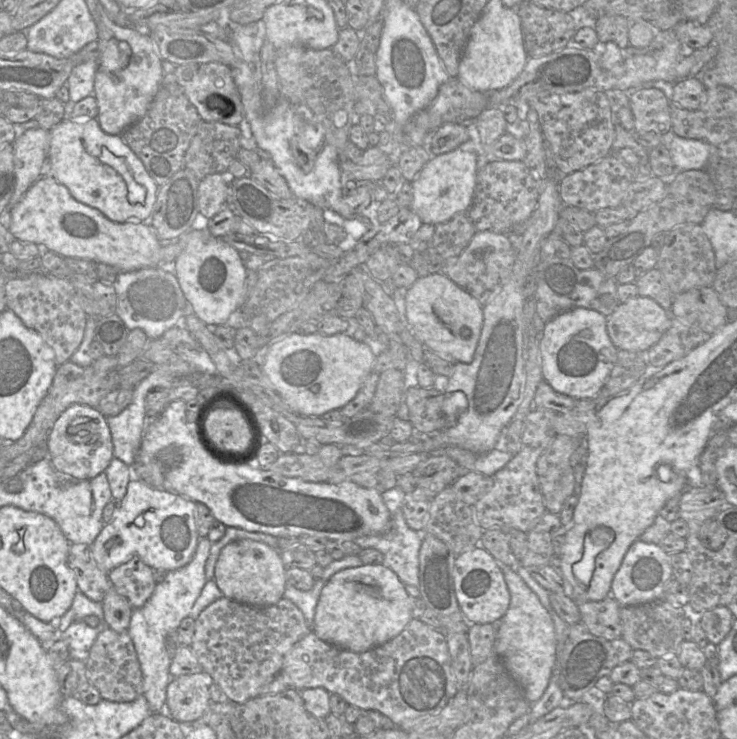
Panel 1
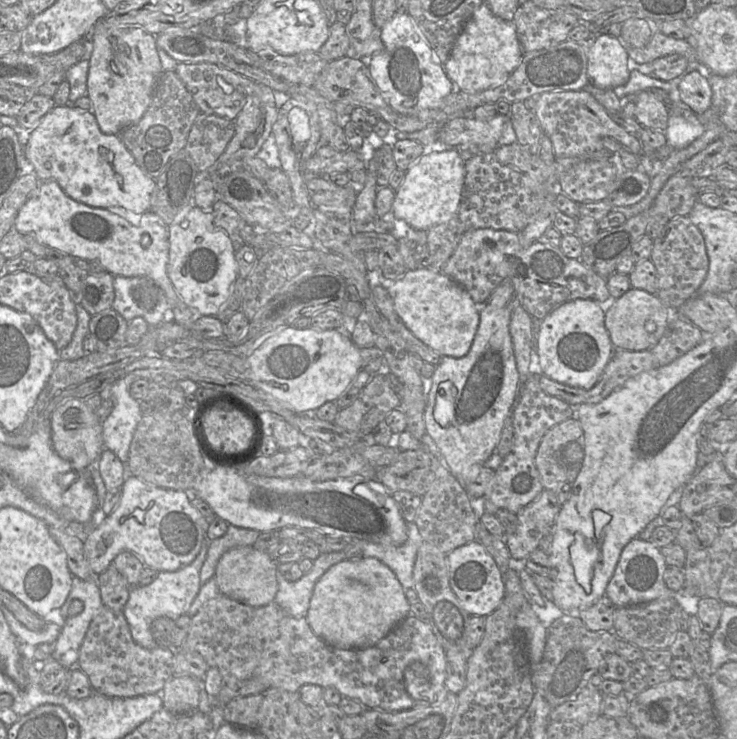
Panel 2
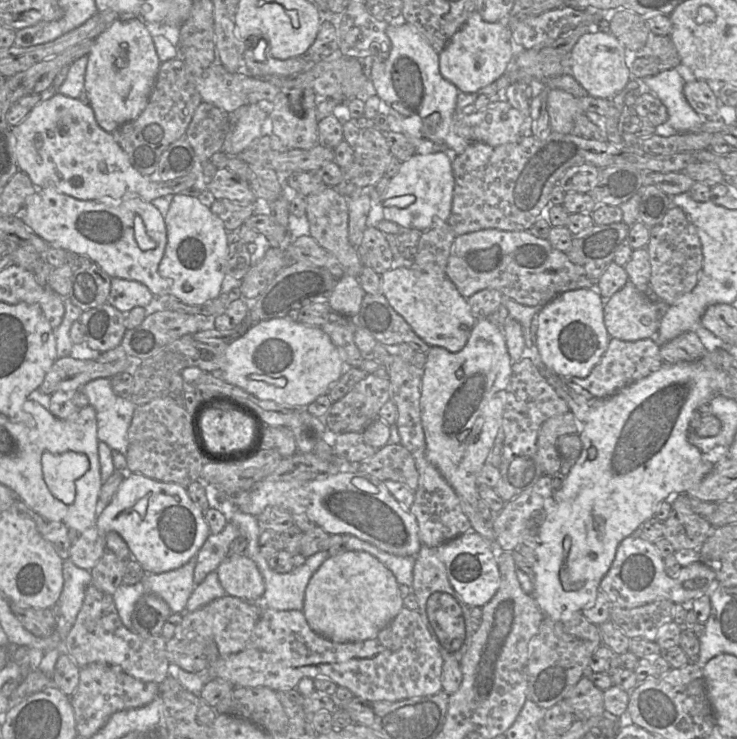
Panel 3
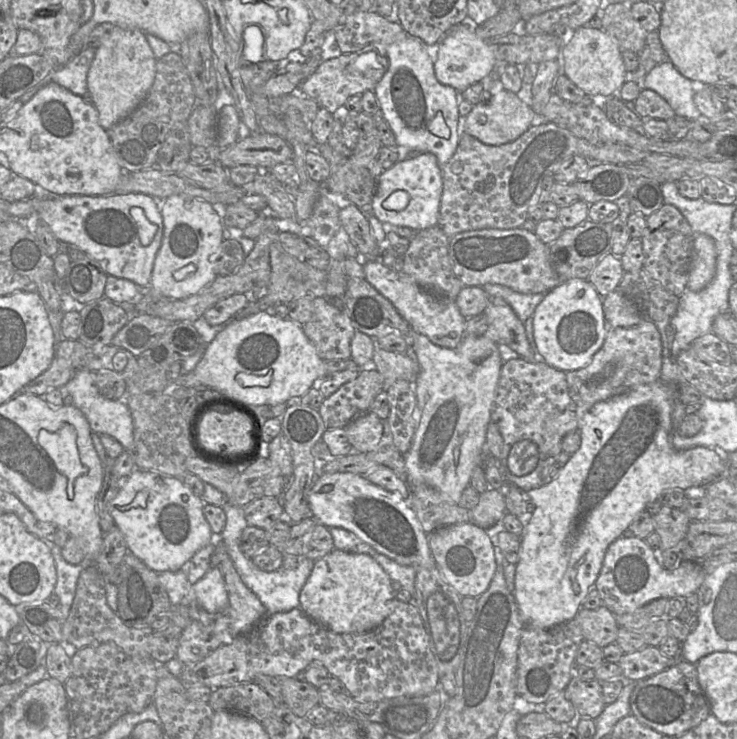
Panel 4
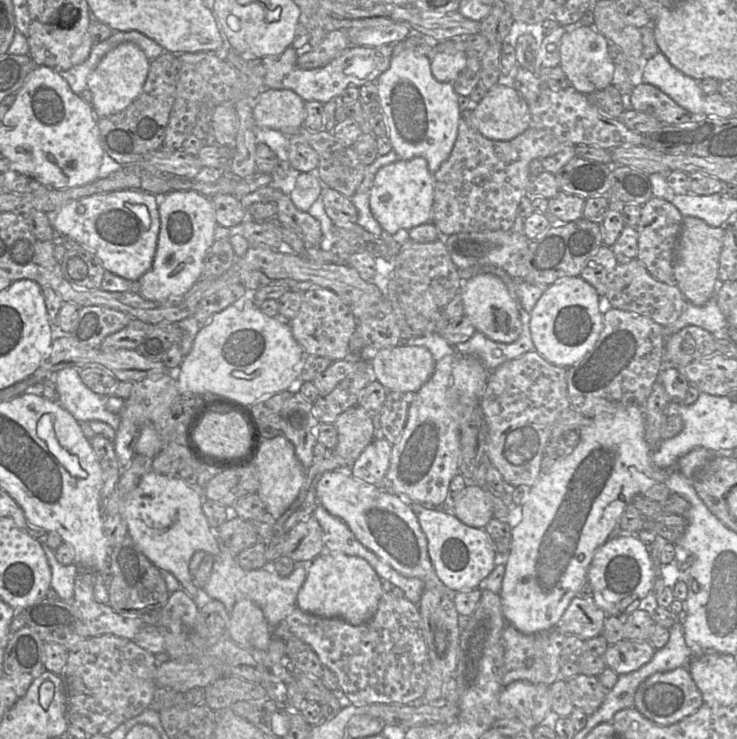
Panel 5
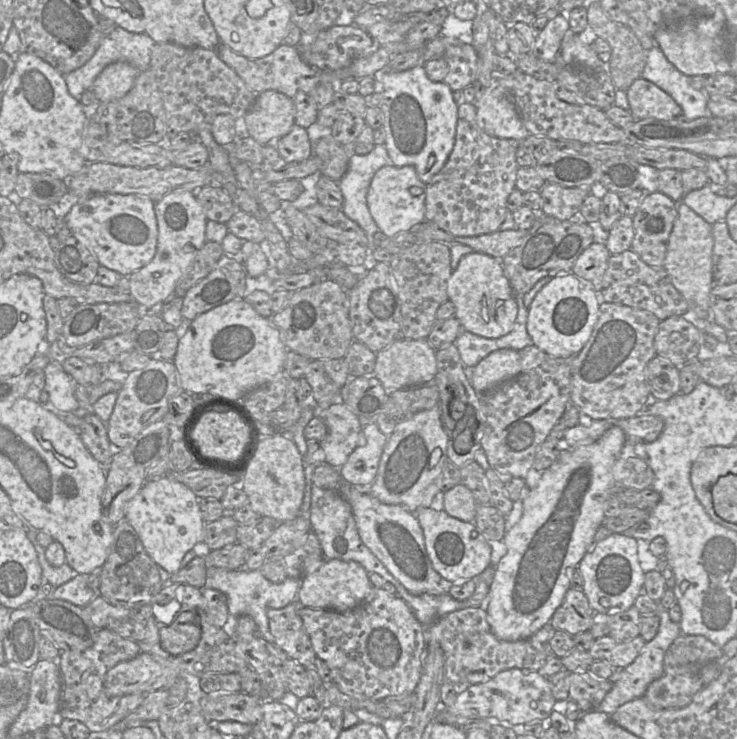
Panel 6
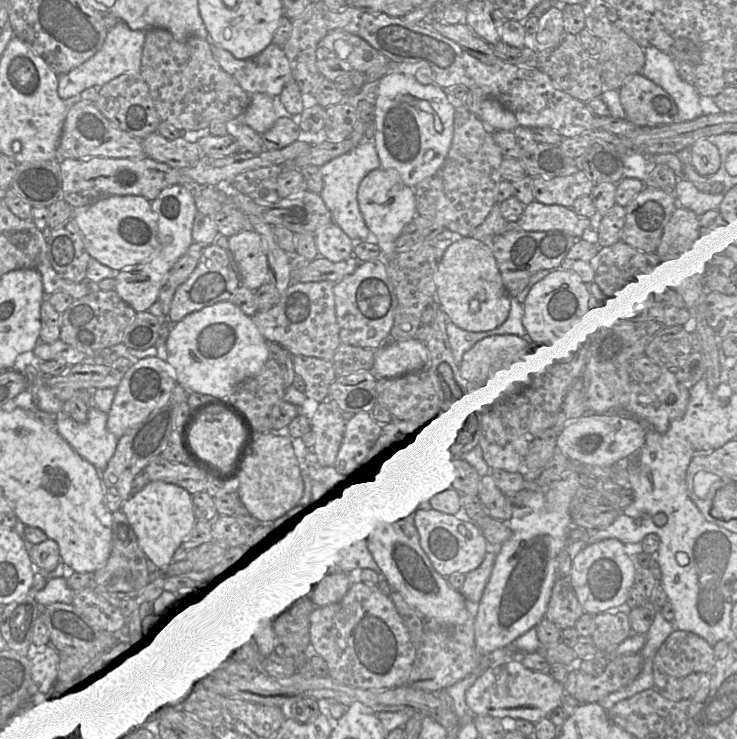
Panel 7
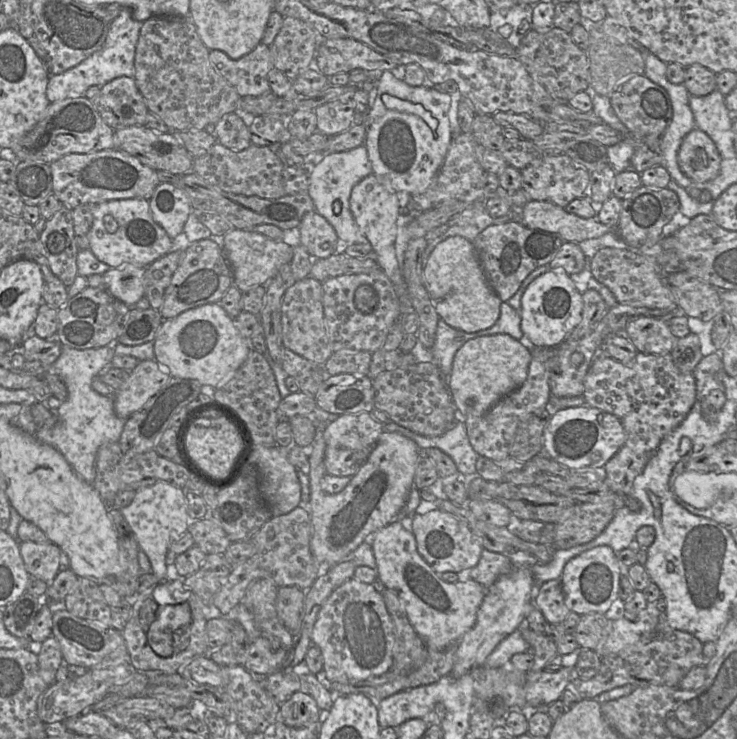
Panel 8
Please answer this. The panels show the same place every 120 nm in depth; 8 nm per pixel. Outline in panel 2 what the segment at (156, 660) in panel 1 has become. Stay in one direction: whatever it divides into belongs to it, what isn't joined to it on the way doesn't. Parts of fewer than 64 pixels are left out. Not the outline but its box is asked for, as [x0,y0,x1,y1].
[123,537,210,649]

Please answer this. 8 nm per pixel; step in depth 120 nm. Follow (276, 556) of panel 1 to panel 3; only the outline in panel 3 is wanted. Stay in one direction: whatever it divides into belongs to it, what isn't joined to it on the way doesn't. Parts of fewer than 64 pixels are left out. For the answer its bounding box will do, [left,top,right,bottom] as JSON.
[216,555,264,602]

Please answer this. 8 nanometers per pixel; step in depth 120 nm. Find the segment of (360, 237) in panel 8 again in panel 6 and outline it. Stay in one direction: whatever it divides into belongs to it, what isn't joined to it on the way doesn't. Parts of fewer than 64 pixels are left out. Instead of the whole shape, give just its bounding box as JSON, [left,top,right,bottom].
[338,145,392,237]

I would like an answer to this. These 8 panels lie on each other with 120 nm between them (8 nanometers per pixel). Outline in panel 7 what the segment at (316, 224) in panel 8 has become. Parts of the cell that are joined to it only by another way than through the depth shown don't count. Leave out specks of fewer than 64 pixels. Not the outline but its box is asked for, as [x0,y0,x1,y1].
[314,224,355,262]

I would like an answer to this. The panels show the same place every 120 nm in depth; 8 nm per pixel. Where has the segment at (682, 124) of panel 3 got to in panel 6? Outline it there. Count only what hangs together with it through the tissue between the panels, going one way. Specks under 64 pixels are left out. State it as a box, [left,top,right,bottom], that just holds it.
[641,45,712,119]

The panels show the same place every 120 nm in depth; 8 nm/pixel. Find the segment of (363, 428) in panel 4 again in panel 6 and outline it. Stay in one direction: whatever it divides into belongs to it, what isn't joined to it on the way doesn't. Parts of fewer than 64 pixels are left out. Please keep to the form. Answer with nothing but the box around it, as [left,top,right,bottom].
[319,402,364,467]

